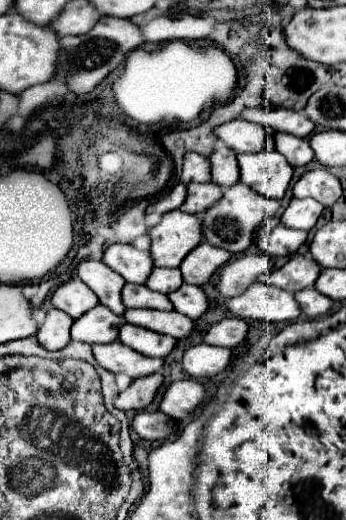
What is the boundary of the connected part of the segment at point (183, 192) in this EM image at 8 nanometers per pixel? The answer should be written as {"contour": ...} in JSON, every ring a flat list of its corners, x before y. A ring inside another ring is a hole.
{"contour":[[179,182,165,198,161,198,159,202,155,202,155,204,151,206,151,210,157,212,157,214,165,214,165,212,177,210,177,208,181,208,181,204,185,202,185,198,187,198,187,186]]}

